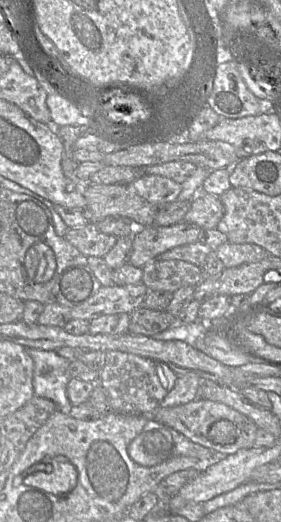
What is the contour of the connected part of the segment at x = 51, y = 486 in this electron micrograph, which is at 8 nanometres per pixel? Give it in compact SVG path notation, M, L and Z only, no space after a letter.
M65 457L52 459L52 471L35 471L23 478L23 484L45 492L62 495L71 492L77 485L78 473L75 466Z

